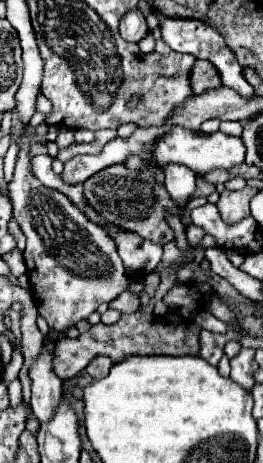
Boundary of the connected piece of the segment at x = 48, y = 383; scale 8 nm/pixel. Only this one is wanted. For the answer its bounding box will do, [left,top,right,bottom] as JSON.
[29,338,63,424]

